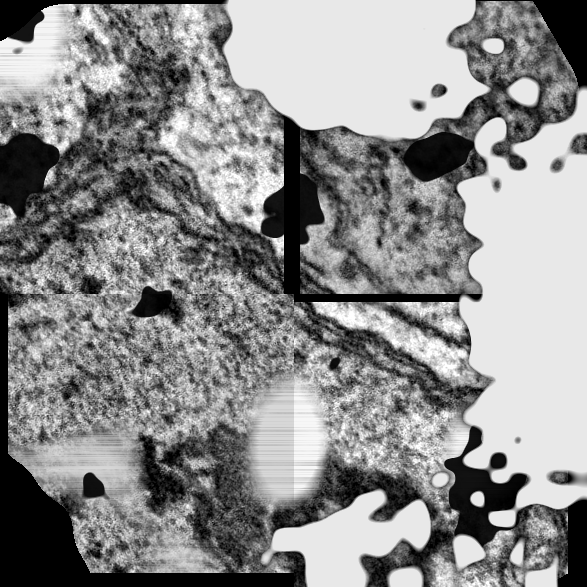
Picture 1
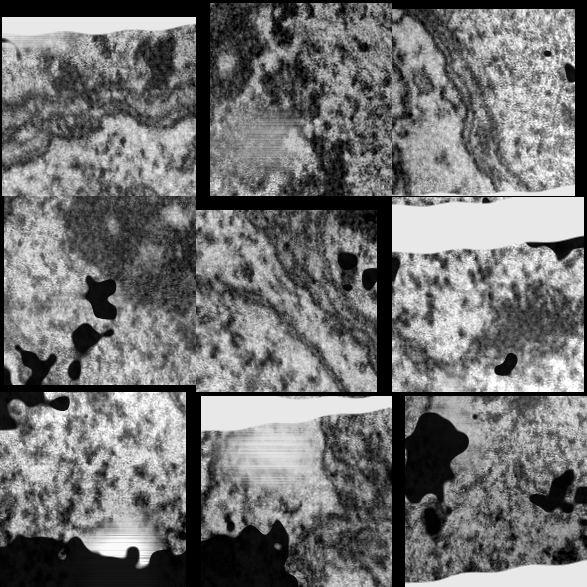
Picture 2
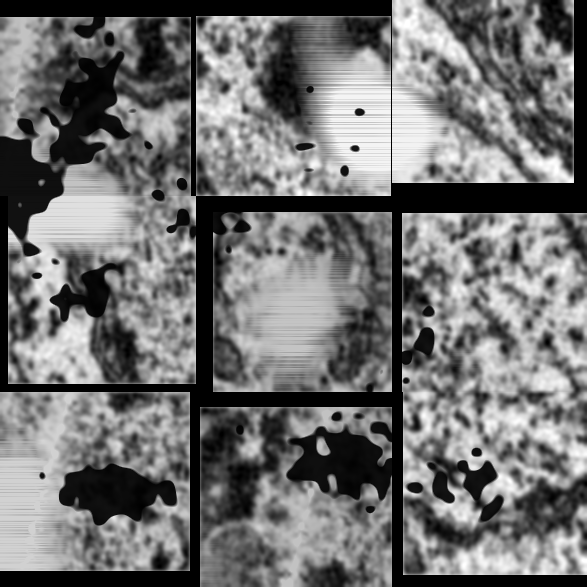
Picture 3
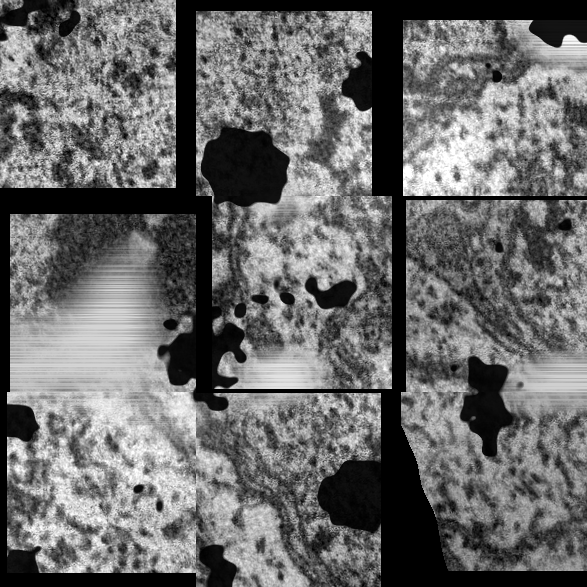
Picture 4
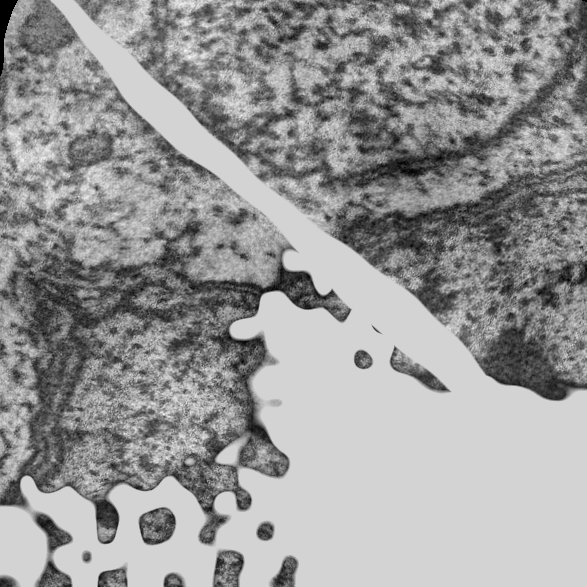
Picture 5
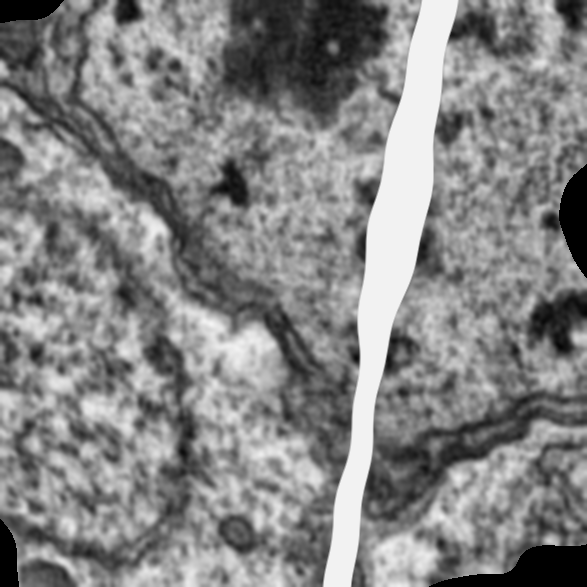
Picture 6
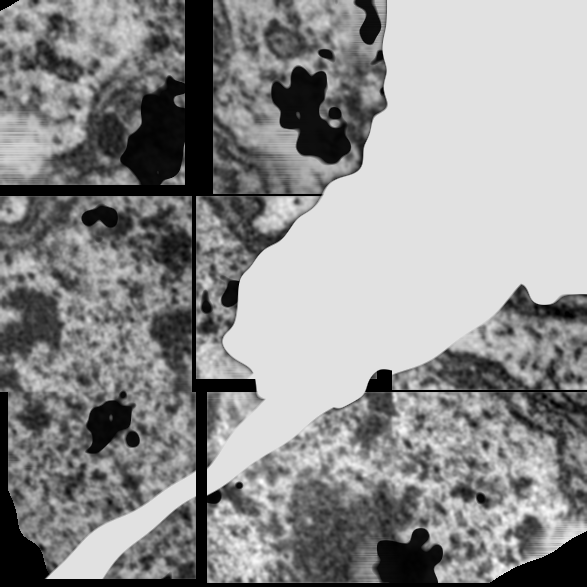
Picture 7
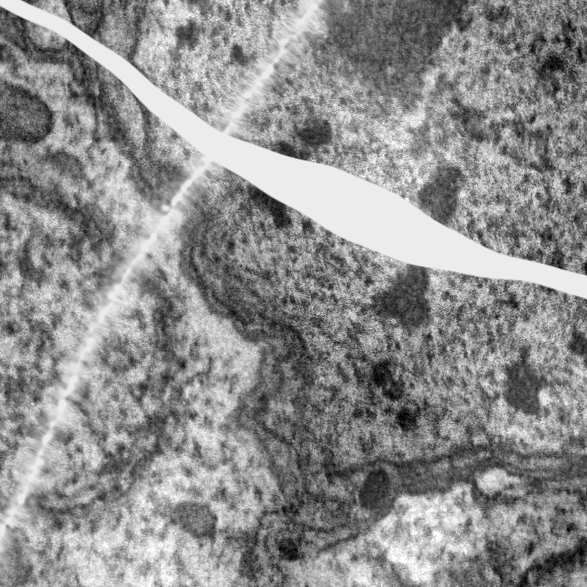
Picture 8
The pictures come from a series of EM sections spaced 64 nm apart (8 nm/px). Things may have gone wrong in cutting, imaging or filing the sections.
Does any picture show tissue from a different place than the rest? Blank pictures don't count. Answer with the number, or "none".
none

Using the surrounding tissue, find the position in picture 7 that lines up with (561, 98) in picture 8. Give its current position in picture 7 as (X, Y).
(160, 559)

